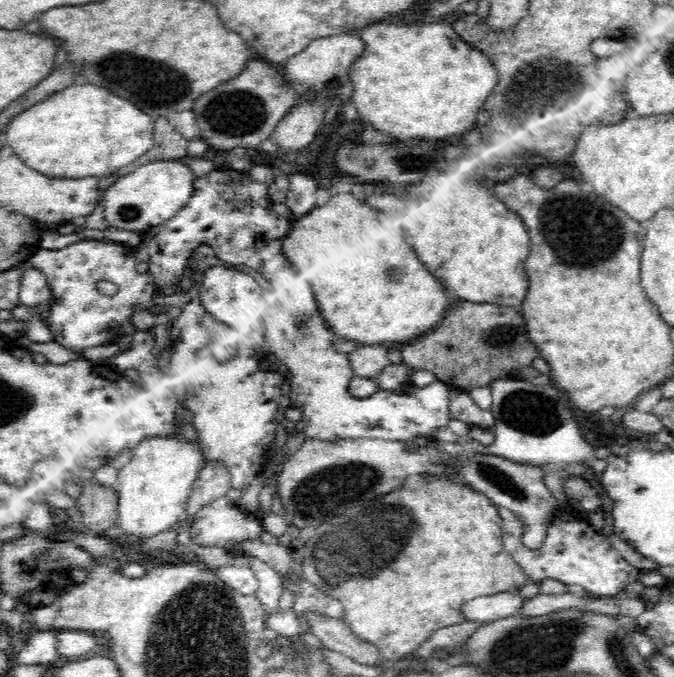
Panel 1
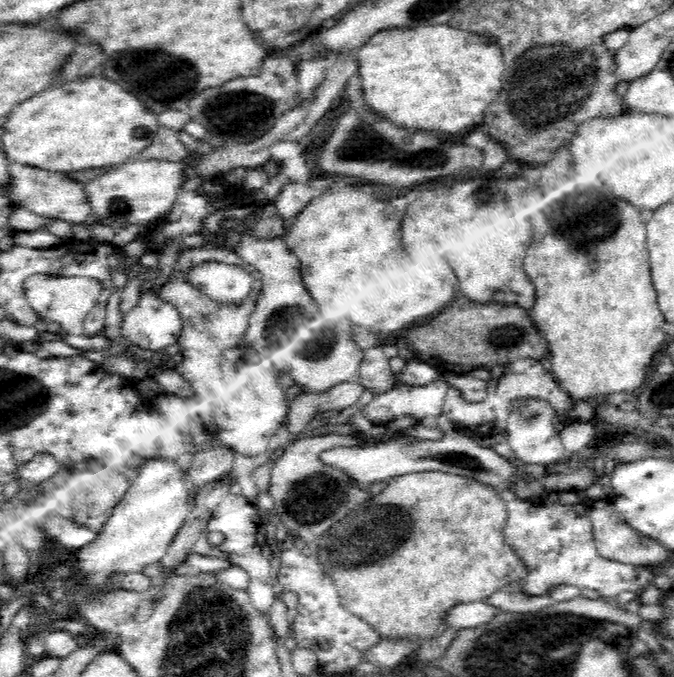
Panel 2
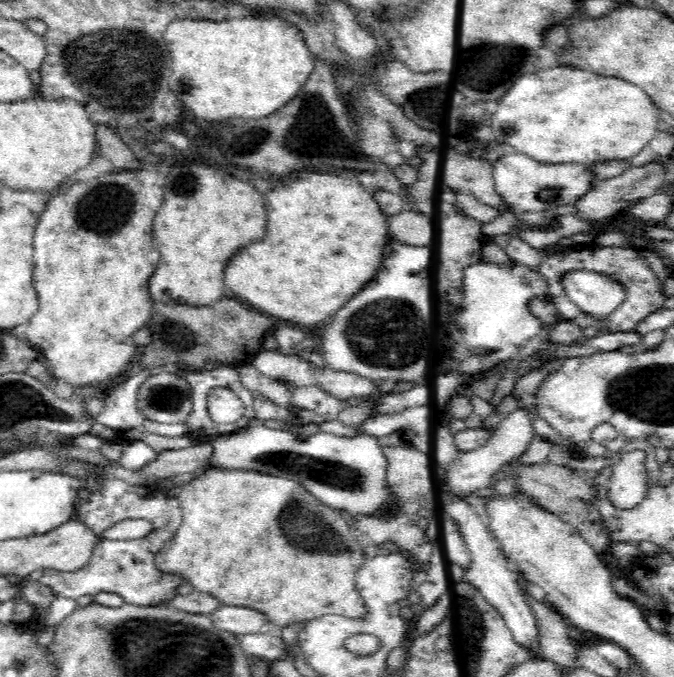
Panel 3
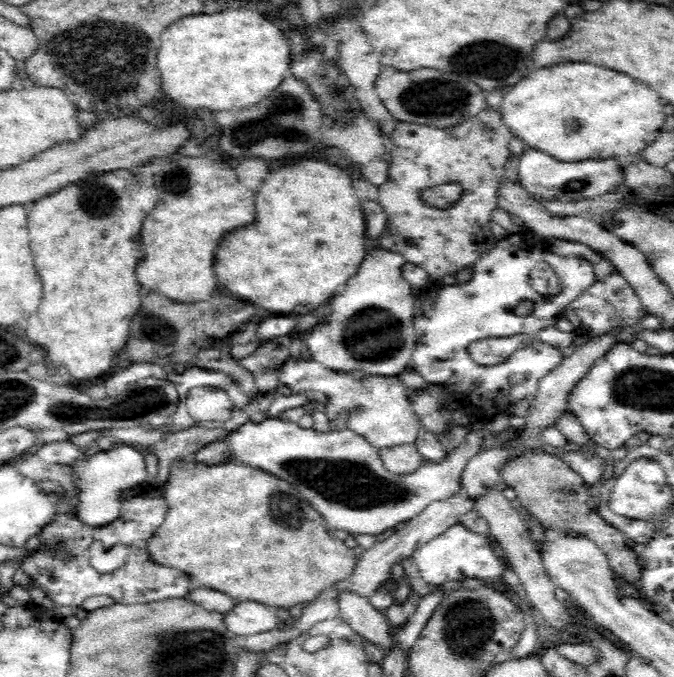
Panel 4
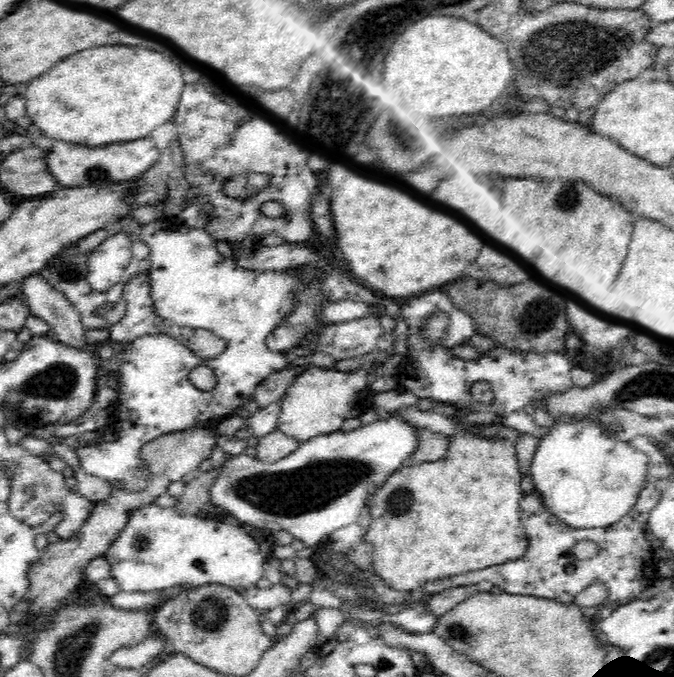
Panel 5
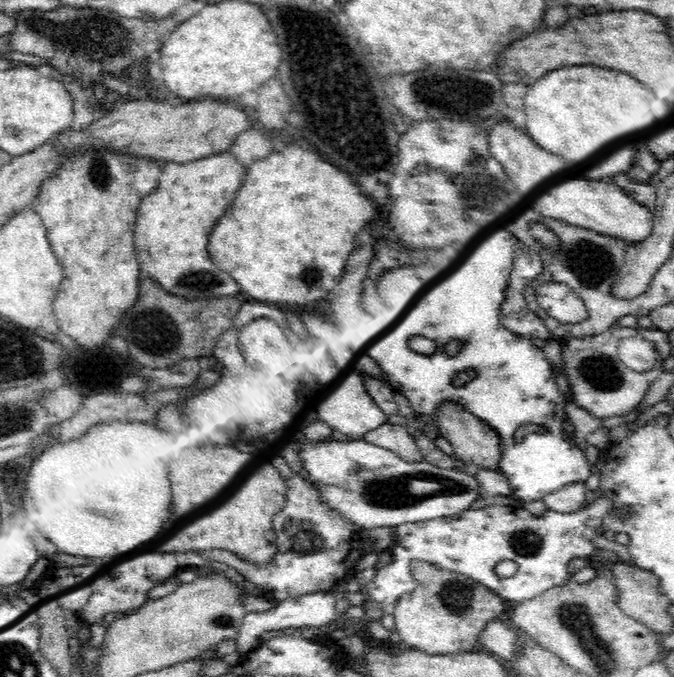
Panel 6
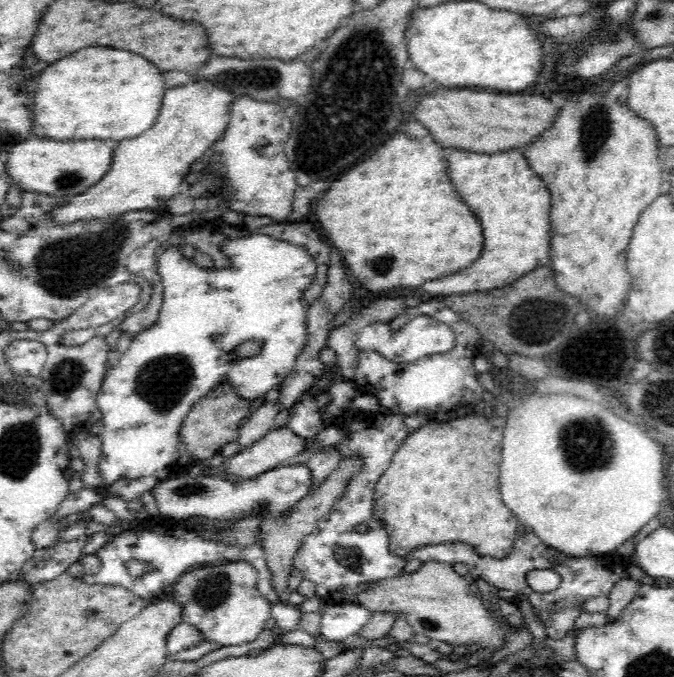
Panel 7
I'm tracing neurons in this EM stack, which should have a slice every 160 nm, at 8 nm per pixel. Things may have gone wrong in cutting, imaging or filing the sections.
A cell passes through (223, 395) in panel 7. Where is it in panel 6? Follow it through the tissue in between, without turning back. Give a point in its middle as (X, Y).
(474, 443)

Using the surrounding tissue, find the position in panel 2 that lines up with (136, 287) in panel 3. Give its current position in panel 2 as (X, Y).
(550, 283)

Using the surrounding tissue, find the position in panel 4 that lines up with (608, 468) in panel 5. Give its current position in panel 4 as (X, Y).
(75, 475)

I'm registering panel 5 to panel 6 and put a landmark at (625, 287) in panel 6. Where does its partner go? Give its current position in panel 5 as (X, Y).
(41, 293)

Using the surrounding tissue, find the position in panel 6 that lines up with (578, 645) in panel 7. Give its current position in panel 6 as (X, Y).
(83, 640)

